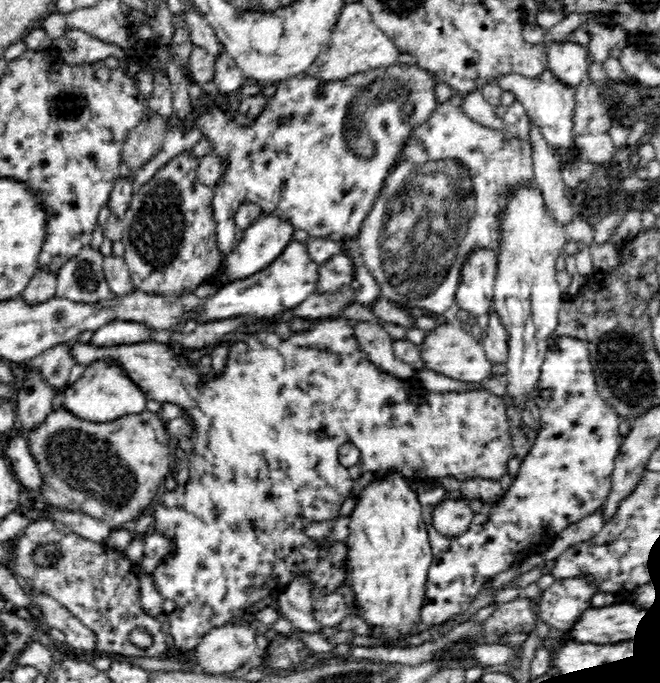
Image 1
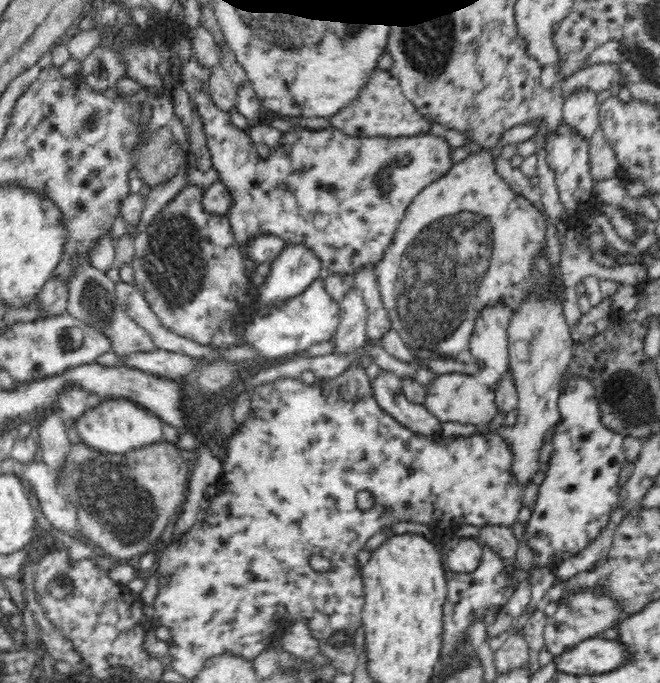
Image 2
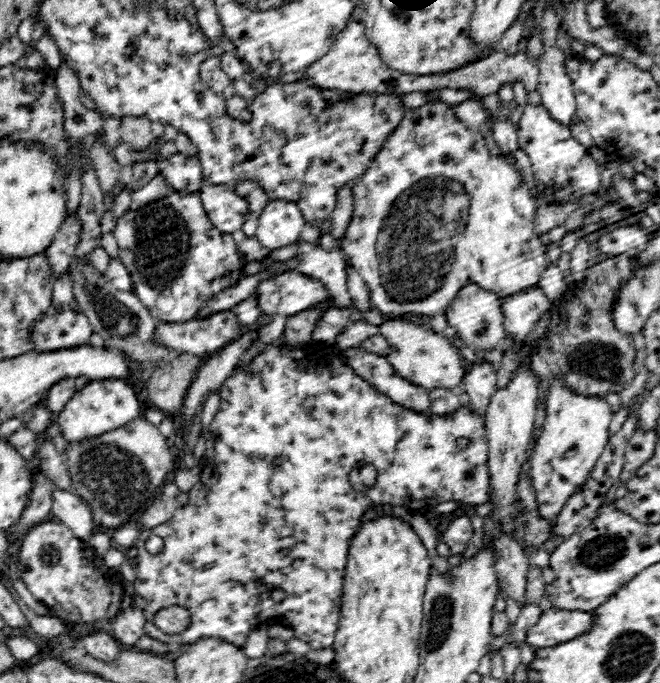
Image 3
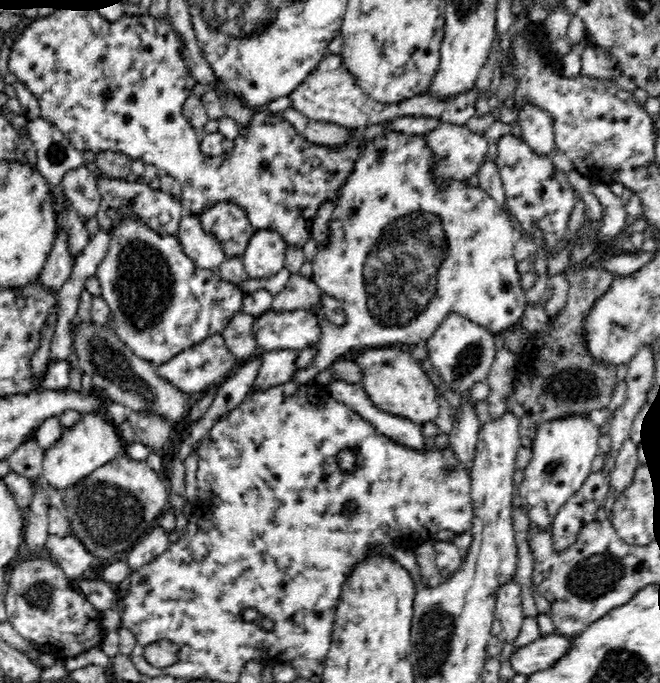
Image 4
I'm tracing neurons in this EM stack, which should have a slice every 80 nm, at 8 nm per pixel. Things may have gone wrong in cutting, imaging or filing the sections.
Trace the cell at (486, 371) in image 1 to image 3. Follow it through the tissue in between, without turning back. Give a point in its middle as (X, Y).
(432, 362)

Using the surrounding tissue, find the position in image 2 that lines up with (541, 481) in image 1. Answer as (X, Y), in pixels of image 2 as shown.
(549, 514)

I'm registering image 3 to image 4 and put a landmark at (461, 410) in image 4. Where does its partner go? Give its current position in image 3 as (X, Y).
(474, 383)

